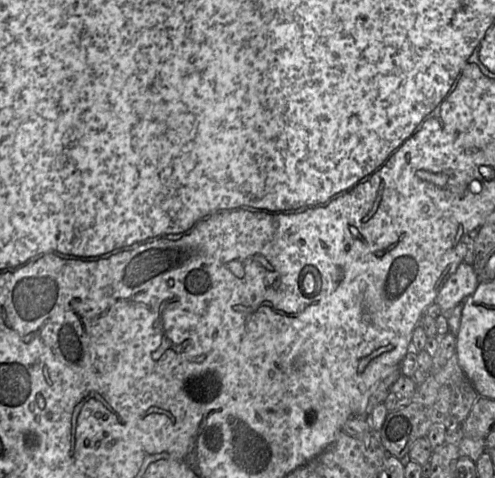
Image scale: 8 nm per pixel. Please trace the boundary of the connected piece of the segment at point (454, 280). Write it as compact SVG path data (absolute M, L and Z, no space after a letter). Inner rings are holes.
M463 261L441 287L435 302L440 306L441 314L448 319L448 333L457 336L463 302L475 292L479 282L473 266Z

